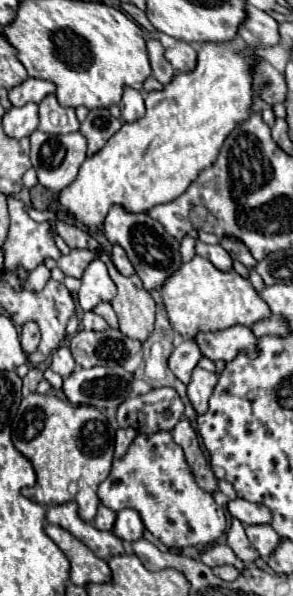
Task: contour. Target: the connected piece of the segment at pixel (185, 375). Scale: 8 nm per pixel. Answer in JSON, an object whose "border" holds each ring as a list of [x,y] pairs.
{"border":[[[183,341],[169,355],[169,369],[175,373],[177,379],[181,379],[187,385],[191,379],[191,371],[199,359],[201,359],[201,353],[199,353],[199,347],[195,345],[195,341]]]}

